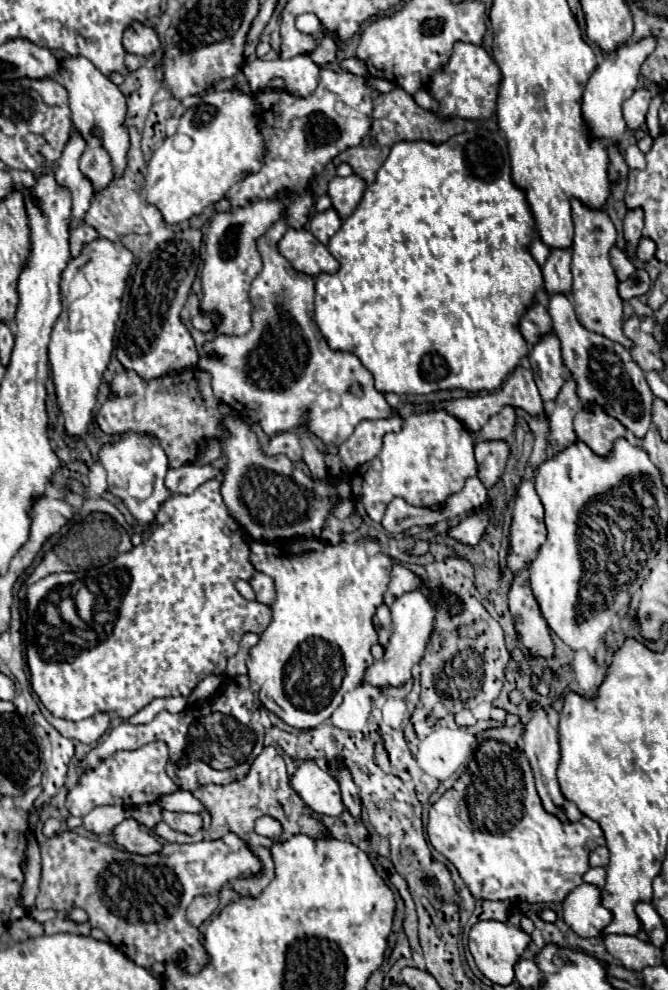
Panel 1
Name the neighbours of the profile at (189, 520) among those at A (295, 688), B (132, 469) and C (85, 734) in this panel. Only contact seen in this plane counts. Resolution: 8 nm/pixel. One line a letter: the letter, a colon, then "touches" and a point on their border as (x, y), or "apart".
A: touches (249, 558)
B: touches (157, 511)
C: touches (66, 719)

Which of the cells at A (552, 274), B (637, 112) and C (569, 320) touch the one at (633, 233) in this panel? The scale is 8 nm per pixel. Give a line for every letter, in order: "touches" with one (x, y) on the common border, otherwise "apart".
A: apart
B: apart
C: apart

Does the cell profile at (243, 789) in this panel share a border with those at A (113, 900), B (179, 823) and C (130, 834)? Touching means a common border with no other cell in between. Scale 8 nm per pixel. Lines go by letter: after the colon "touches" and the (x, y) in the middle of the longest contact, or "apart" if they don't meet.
A: touches (218, 839)
B: touches (179, 830)
C: touches (155, 835)

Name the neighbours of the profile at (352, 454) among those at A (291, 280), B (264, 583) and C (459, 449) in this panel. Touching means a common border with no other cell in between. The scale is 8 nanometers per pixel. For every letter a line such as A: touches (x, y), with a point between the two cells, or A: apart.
A: touches (362, 421)
B: apart
C: touches (382, 441)

